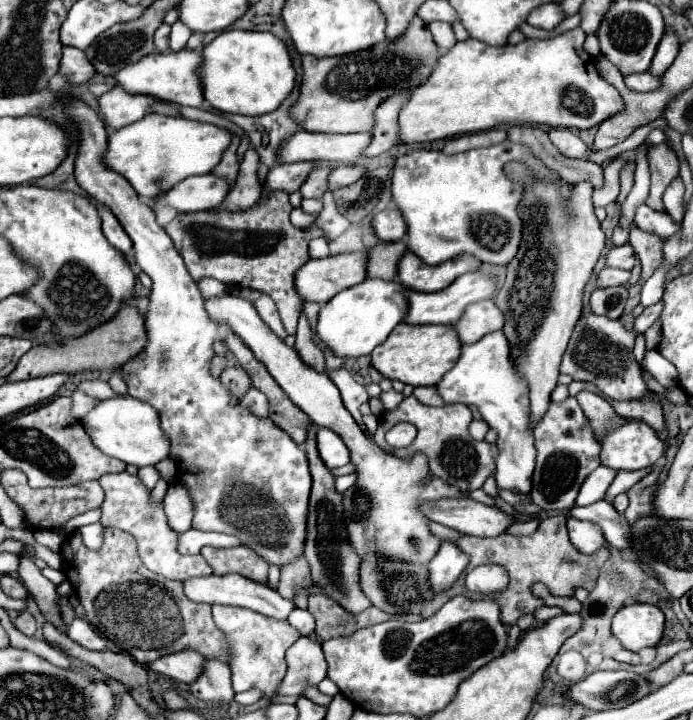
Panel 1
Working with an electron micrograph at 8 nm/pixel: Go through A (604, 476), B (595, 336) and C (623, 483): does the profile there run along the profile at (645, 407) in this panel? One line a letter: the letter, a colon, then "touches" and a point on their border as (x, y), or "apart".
A: apart
B: touches (629, 399)
C: apart

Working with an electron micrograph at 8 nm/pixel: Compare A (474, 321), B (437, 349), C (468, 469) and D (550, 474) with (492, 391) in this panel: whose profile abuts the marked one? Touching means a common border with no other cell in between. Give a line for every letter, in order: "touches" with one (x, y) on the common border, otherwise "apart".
A: touches (482, 337)
B: touches (452, 366)
C: touches (496, 457)
D: touches (535, 459)

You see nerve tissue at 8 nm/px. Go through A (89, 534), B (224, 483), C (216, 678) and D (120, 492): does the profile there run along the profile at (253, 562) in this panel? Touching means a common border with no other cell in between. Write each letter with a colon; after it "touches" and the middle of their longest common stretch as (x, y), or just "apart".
A: apart
B: touches (255, 552)
C: apart
D: touches (206, 562)

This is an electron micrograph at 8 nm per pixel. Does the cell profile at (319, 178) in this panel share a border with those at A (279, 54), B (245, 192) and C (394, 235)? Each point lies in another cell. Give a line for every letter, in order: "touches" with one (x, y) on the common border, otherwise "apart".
A: apart
B: apart
C: apart

